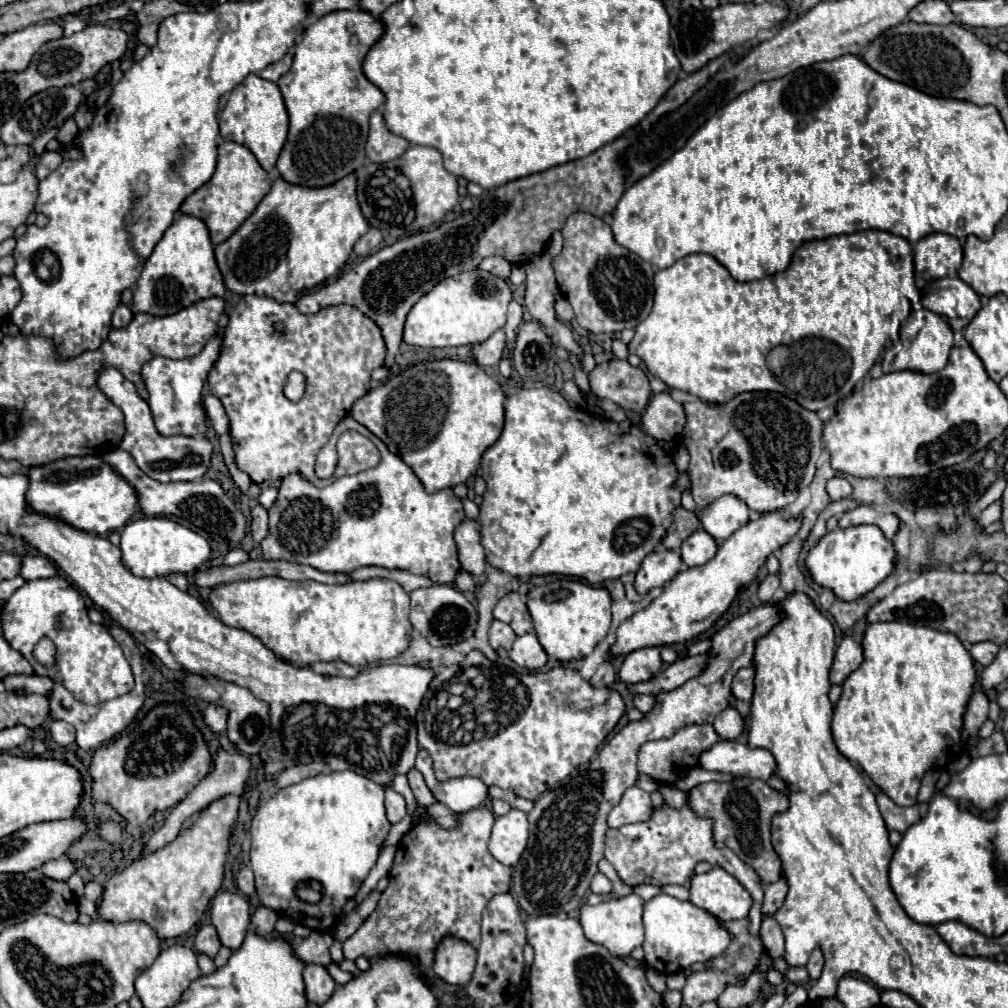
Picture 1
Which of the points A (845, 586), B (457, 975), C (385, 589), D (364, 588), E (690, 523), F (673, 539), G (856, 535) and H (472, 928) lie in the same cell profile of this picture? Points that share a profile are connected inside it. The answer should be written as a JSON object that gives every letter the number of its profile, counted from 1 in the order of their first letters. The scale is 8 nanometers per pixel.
{"A":1,"B":2,"C":3,"D":3,"E":4,"F":4,"G":1,"H":5}

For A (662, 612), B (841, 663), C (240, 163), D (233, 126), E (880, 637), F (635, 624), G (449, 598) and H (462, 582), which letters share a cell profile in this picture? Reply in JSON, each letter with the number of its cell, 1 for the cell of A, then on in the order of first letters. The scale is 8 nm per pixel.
{"A":1,"B":2,"C":3,"D":4,"E":5,"F":1,"G":6,"H":7}

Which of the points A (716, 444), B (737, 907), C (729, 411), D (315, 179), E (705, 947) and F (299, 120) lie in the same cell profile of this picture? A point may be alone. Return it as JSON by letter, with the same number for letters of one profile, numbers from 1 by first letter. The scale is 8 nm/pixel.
{"A":1,"B":2,"C":1,"D":3,"E":4,"F":3}

